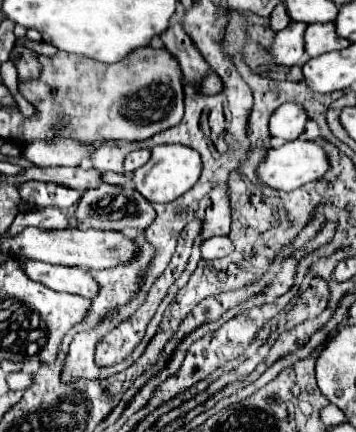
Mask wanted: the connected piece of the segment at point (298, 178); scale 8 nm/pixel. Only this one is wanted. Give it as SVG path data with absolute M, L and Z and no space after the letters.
M294 140L294 142L286 142L280 148L270 148L266 152L266 156L260 160L260 164L256 168L256 180L262 186L274 188L274 190L296 190L302 184L324 176L326 170L328 170L328 156L318 144Z

